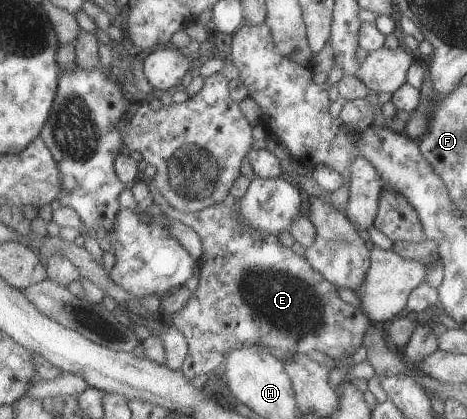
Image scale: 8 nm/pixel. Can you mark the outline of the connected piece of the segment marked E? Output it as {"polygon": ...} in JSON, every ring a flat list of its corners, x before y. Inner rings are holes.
{"polygon":[[148,179,153,200,172,220,180,220,195,229,203,241,203,254,198,261,199,284,193,291,188,305,181,312,171,315,172,323,184,332,190,351,184,360,182,371,189,380,196,375,215,370,225,363,227,352,243,346,264,346,282,349,296,354,308,354,316,349,327,356,351,355,364,344,364,335,373,327,371,319,360,307,344,302,336,293,336,284,328,281,305,256,298,255,292,247,286,247,277,235,252,227,239,218,239,200,231,193,221,202,199,212,183,212,174,207,161,192,153,179]]}

